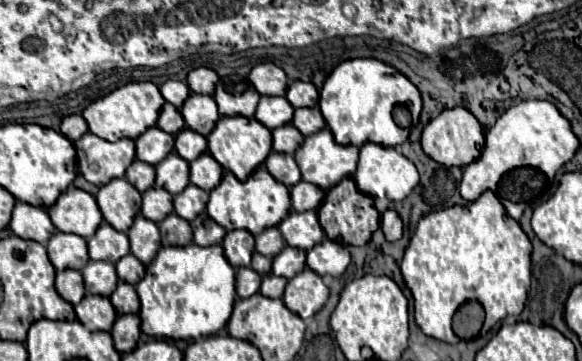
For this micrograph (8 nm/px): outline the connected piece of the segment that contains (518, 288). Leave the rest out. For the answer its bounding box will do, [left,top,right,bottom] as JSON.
[400,190,532,344]

